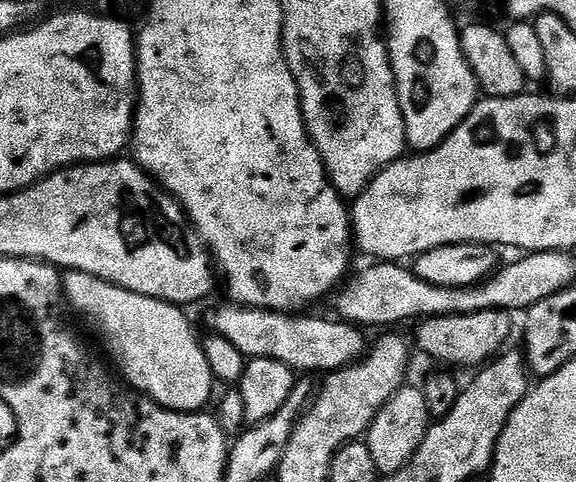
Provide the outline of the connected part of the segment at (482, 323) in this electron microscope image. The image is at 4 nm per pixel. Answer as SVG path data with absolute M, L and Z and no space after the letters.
M479 311L469 315L436 315L433 319L423 320L417 326L420 328L416 331L414 347L417 352L425 351L430 358L437 359L440 362L437 364L447 365L452 369L457 369L456 367L472 367L471 369L476 369L501 354L502 348L505 346L503 343L507 341L508 334L512 331L512 319L513 316L507 311Z

